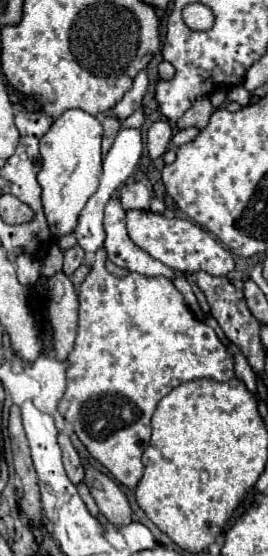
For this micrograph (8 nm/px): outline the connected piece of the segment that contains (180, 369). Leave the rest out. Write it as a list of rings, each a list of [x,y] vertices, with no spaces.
[[[99,249],[91,273],[79,287],[79,331],[75,347],[65,361],[67,391],[59,401],[59,413],[73,425],[75,435],[87,447],[91,457],[97,459],[119,483],[133,489],[143,475],[141,455],[149,445],[149,421],[157,403],[187,381],[201,377],[229,381],[235,373],[233,357],[227,353],[217,333],[195,319],[173,281],[167,281],[165,277],[147,279],[137,273],[117,279],[105,269],[105,259],[105,251]]]

